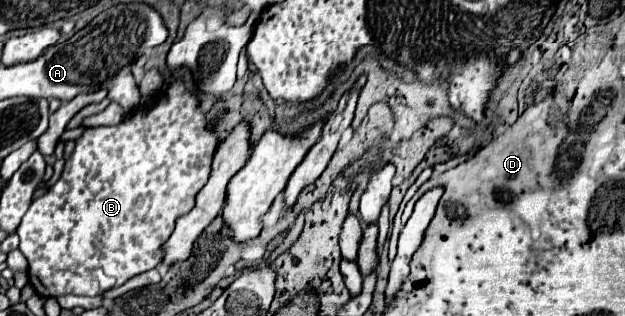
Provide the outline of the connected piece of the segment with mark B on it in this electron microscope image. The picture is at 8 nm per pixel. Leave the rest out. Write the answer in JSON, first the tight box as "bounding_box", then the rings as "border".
{"bounding_box":[17,79,219,299],"border":[[[173,79],[167,87],[163,87],[161,89],[161,97],[155,101],[153,109],[135,109],[135,111],[127,113],[119,125],[113,125],[113,127],[91,127],[91,129],[85,129],[83,135],[75,141],[73,153],[69,157],[65,157],[65,167],[63,167],[63,173],[61,173],[59,181],[55,185],[51,185],[39,199],[35,199],[31,203],[31,207],[25,213],[21,225],[17,227],[17,235],[21,239],[19,251],[27,257],[27,263],[29,263],[29,283],[35,289],[35,293],[45,297],[45,299],[47,297],[67,295],[67,293],[97,297],[97,295],[105,293],[107,289],[123,285],[125,281],[129,281],[131,277],[135,277],[139,273],[155,269],[161,263],[161,259],[163,259],[163,243],[173,233],[175,219],[179,215],[183,215],[183,213],[193,209],[195,195],[209,181],[211,161],[213,161],[213,155],[217,151],[217,145],[219,145],[217,133],[207,123],[205,113],[199,109],[199,99],[185,87],[183,79]]]}

